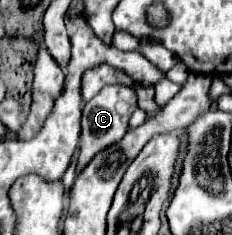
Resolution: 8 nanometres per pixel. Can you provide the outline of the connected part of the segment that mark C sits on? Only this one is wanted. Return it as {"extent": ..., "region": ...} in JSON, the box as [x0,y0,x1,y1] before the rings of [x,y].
{"extent":[77,85,137,169],"region":[[[109,85],[103,87],[91,101],[85,103],[83,107],[83,117],[81,117],[81,151],[79,151],[79,163],[77,167],[83,169],[87,161],[91,161],[93,153],[99,153],[107,145],[119,141],[127,133],[127,121],[137,109],[137,97],[135,91],[127,85]]]}

